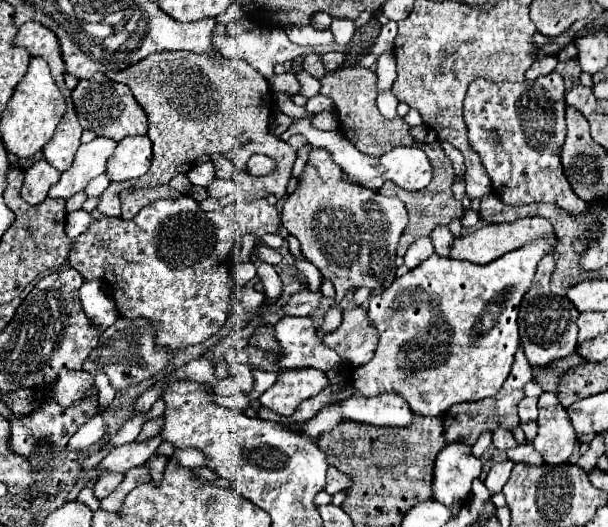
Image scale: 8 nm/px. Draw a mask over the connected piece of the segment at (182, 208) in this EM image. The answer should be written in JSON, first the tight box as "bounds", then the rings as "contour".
{"bounds":[68,196,280,350],"contour":[[[180,196],[176,200],[156,200],[132,220],[98,218],[88,226],[84,234],[72,240],[68,262],[84,276],[86,282],[100,280],[110,286],[110,294],[120,316],[130,320],[148,318],[156,322],[160,332],[154,334],[154,342],[158,348],[174,350],[190,344],[200,344],[214,336],[228,320],[230,302],[234,296],[234,280],[228,274],[226,256],[238,236],[248,231],[262,240],[264,235],[275,233],[279,228],[280,214],[274,205],[270,205],[264,198],[244,198],[242,202],[243,204],[231,203],[221,210],[206,212],[192,196]]]}

